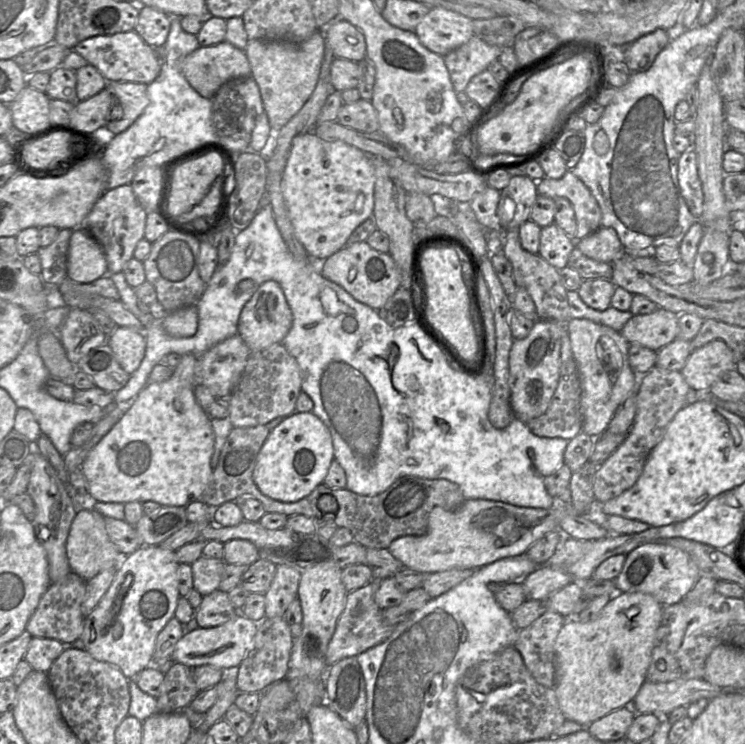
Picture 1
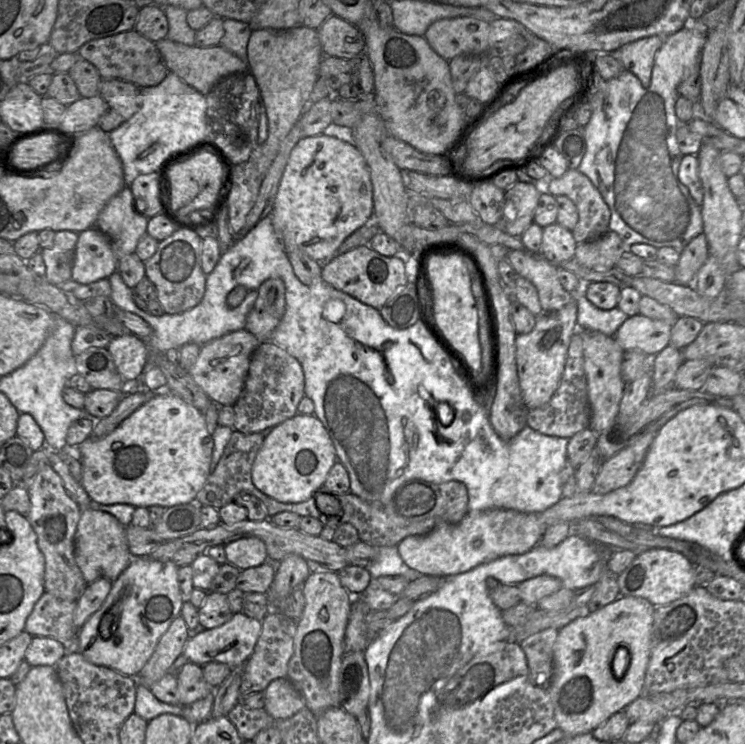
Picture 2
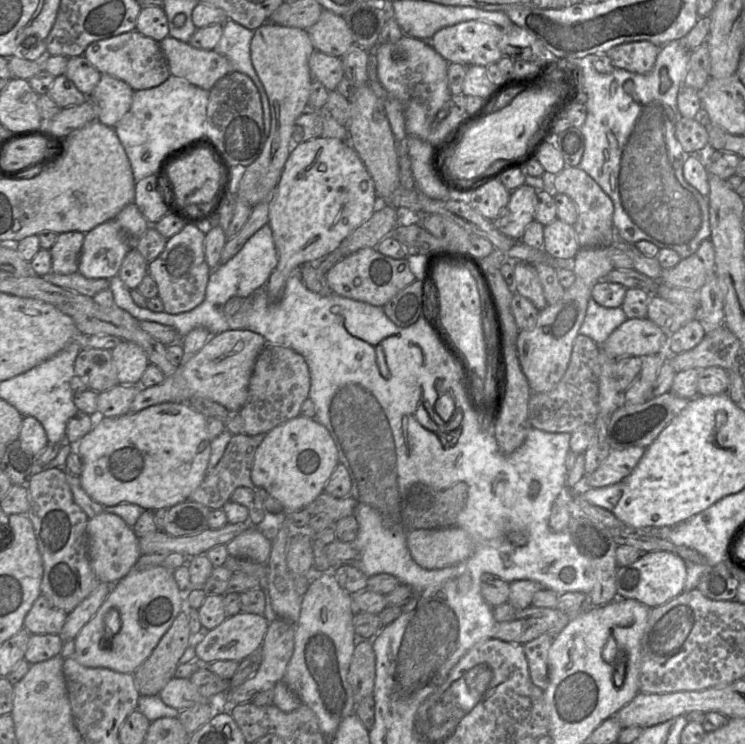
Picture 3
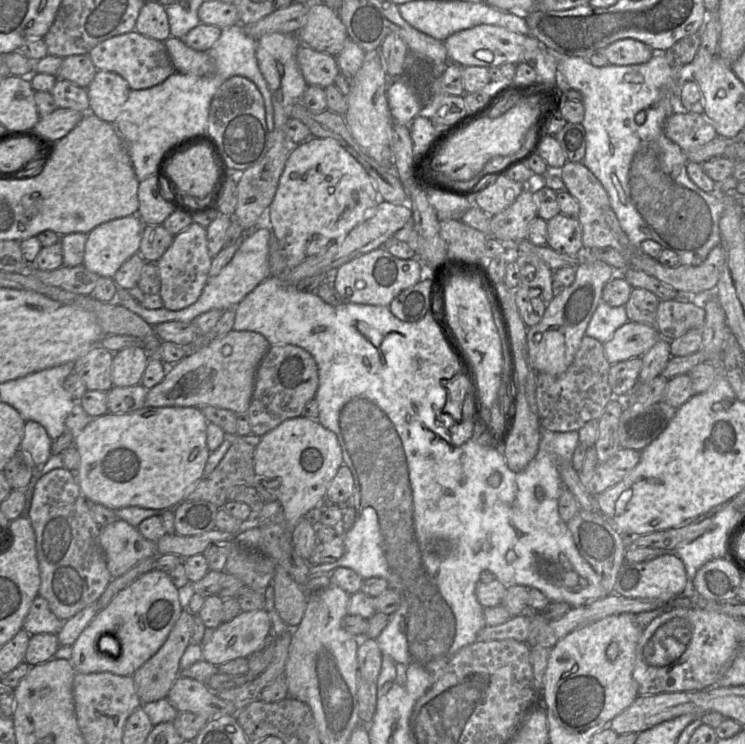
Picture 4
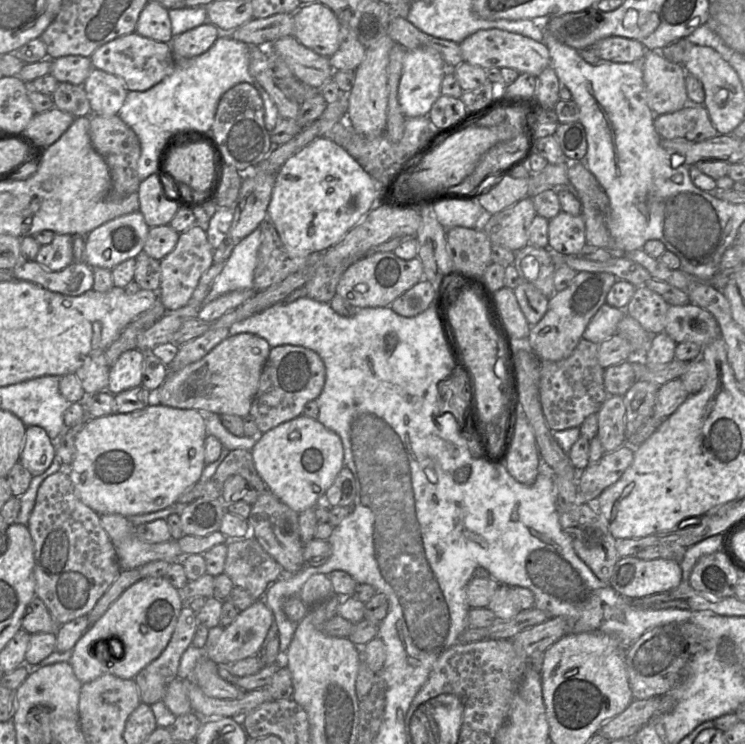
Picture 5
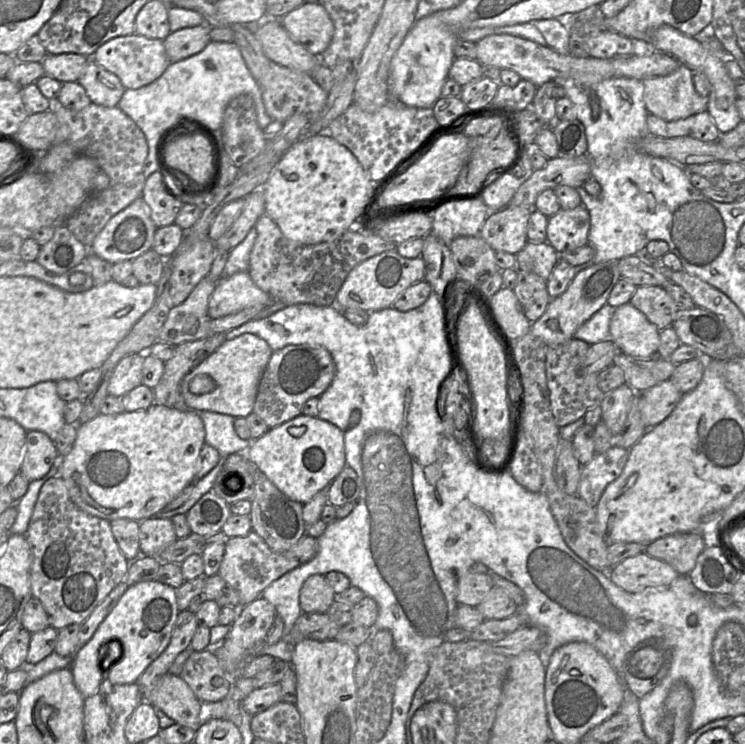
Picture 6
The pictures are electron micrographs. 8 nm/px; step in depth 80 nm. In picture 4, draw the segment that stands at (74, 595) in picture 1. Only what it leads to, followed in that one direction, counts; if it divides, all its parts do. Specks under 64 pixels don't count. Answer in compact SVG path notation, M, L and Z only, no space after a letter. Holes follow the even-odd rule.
M38 595L31 604L22 629L30 636L40 633L57 634L63 622L51 611L48 601Z

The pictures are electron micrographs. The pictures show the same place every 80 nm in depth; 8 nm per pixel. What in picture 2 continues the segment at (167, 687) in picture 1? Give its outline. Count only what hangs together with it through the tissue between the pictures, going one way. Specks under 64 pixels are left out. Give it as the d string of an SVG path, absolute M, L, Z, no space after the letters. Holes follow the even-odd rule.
M188 662L177 675L178 704L189 705L197 700L212 695L213 688L204 678L202 666Z

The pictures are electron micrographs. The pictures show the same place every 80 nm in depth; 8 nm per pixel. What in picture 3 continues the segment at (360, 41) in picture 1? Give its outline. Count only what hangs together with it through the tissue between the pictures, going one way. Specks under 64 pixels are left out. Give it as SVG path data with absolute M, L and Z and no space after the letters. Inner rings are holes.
M327 9L307 31L315 50L341 59L355 45L344 17Z

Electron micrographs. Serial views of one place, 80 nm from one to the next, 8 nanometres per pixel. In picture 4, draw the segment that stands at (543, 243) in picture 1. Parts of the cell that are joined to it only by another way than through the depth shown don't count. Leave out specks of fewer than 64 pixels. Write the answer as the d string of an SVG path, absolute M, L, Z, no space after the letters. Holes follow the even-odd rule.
M561 212L548 221L547 245L561 254L581 256L583 254L582 227L578 218Z

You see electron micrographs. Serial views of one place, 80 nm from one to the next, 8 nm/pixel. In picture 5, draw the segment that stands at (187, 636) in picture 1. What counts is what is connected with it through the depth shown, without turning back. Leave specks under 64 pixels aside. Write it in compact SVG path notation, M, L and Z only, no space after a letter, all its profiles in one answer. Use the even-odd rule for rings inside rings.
M262 598L257 599L248 608L239 612L236 618L226 627L211 647L204 648L204 656L218 665L232 663L257 655L267 632L273 622L273 613Z

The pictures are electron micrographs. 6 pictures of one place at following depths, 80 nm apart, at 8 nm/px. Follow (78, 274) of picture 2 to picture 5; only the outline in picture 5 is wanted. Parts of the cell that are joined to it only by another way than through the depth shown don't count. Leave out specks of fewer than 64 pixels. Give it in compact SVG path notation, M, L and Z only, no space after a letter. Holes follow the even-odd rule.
M140 211L117 217L85 236L84 261L91 268L112 270L142 251L149 226Z

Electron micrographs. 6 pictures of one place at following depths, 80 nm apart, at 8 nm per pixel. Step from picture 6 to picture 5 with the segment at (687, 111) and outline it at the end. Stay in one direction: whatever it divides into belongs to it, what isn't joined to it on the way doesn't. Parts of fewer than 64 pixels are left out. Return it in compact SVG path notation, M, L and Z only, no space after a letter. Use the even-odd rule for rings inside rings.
M648 51L642 64L648 105L656 116L690 105L683 65L668 61L658 51Z

